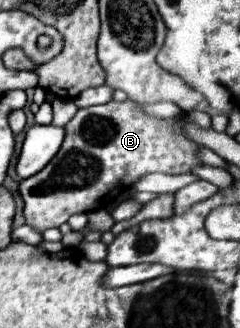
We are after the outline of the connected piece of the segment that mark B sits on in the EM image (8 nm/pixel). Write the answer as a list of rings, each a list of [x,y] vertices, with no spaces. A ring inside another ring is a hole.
[[[132,100],[80,108],[64,132],[64,142],[48,166],[20,182],[24,220],[38,232],[62,226],[72,214],[110,208],[144,174],[188,174],[200,164],[194,142],[168,126],[166,120],[142,114]]]

